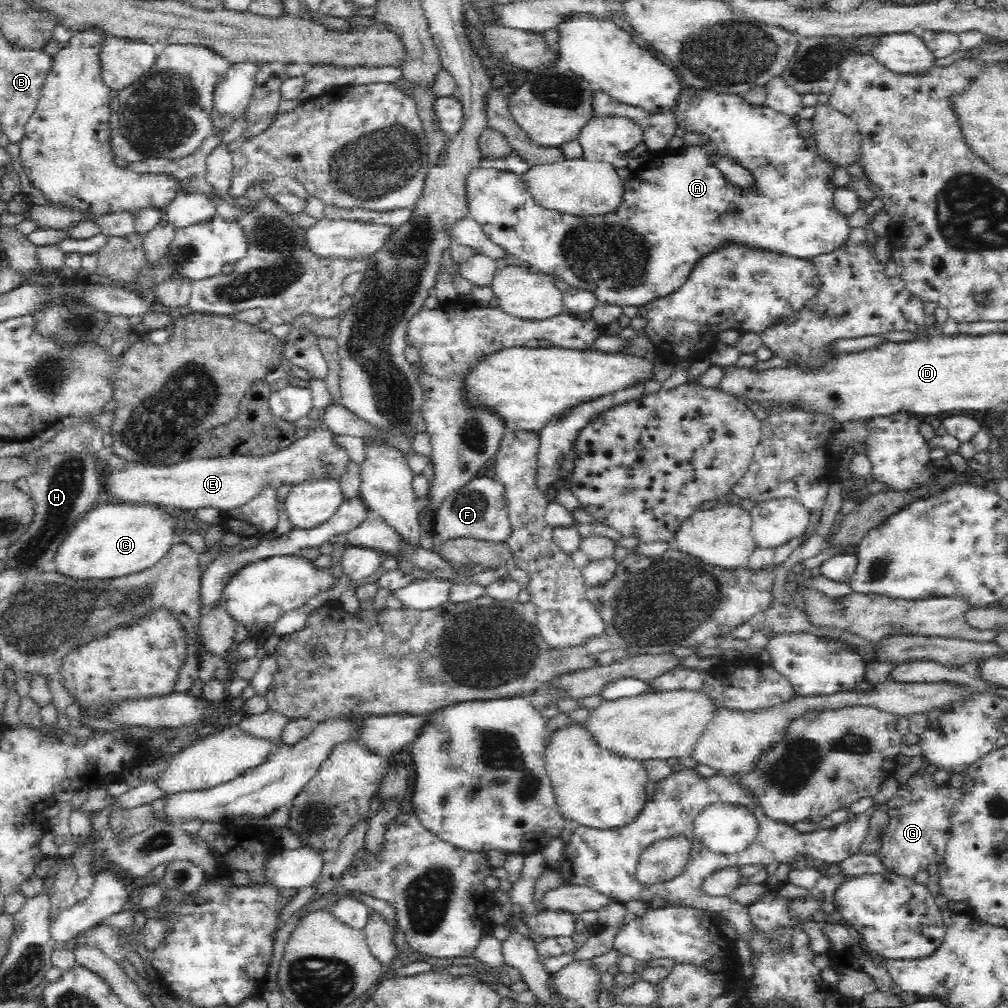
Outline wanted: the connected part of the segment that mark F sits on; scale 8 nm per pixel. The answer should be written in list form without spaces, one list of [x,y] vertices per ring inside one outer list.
[[[480,474],[468,484],[454,489],[442,499],[433,515],[431,524],[433,534],[442,541],[463,536],[474,537],[491,543],[506,543],[512,534],[512,523],[508,516],[504,485],[496,478]]]

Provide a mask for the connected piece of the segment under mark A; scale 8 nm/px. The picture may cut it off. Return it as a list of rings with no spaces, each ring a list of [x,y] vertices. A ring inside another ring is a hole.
[[[684,86],[681,93],[680,102],[674,108],[675,121],[678,126],[686,130],[695,130],[696,134],[706,136],[706,144],[696,144],[696,146],[686,146],[684,152],[678,155],[666,155],[662,158],[661,154],[655,154],[650,161],[641,164],[632,172],[632,177],[624,181],[624,202],[618,208],[618,212],[614,214],[606,214],[606,216],[570,216],[562,214],[557,210],[550,210],[542,207],[534,197],[532,191],[522,179],[521,175],[511,171],[498,170],[496,168],[469,168],[465,178],[465,200],[467,200],[467,210],[478,224],[481,224],[482,230],[486,233],[488,238],[506,249],[508,253],[514,255],[517,259],[522,259],[526,263],[530,263],[535,272],[544,272],[551,275],[558,275],[566,281],[570,286],[578,289],[584,289],[592,292],[597,299],[597,303],[608,303],[620,307],[636,306],[642,307],[649,304],[651,301],[659,300],[674,292],[686,283],[688,275],[691,273],[694,263],[710,249],[725,243],[726,241],[740,241],[746,245],[754,245],[754,247],[762,249],[770,249],[770,251],[778,252],[780,254],[788,255],[789,257],[799,259],[811,259],[814,256],[821,254],[828,254],[834,250],[847,247],[850,238],[850,226],[848,226],[847,215],[840,214],[833,205],[832,199],[835,186],[831,185],[831,176],[833,172],[833,164],[827,158],[817,151],[810,151],[807,149],[806,139],[798,135],[798,125],[792,121],[792,117],[780,114],[765,104],[762,106],[752,106],[748,104],[740,95],[728,95],[723,93],[716,93],[710,90],[696,89],[695,87]],[[727,155],[733,157],[736,164],[742,165],[754,177],[755,184],[750,188],[743,188],[732,184],[728,181],[724,174],[712,165],[712,156]]]

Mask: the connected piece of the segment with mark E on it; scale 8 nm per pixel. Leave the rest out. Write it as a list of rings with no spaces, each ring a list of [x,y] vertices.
[[[325,427],[311,428],[310,434],[297,440],[276,454],[264,456],[228,456],[218,460],[186,460],[178,464],[158,466],[142,461],[126,461],[118,470],[110,469],[106,478],[101,477],[106,492],[120,502],[137,505],[158,505],[175,509],[198,510],[214,507],[222,512],[244,506],[263,486],[280,484],[294,486],[303,480],[316,477],[334,477],[338,479],[343,473],[346,461],[350,459],[344,447],[339,446],[335,434]]]

